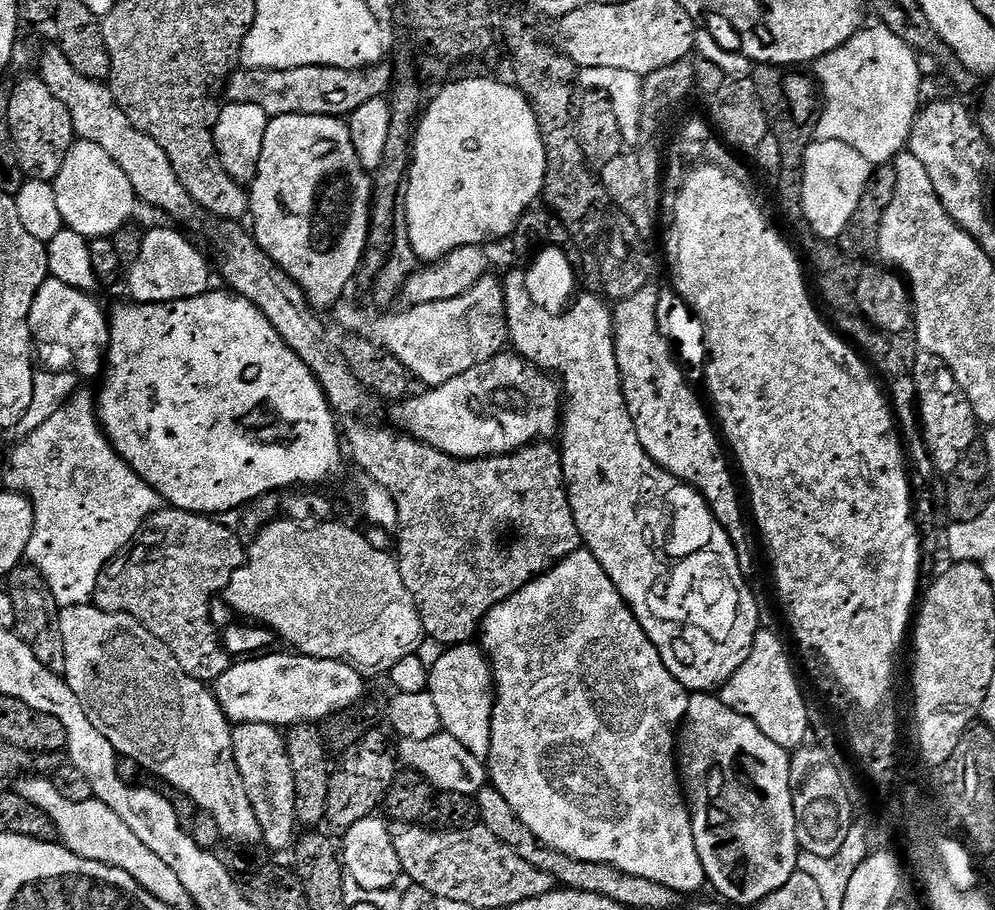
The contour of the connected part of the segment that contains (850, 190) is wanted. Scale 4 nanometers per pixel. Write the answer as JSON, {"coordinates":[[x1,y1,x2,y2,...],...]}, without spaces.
{"coordinates":[[816,140,804,149,800,170,801,206,803,219,812,227,811,235,825,242,839,241,842,230,850,222,865,188,870,183,870,165,848,144,833,140]]}

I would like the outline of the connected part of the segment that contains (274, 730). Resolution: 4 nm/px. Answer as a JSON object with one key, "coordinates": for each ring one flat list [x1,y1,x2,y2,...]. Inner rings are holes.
{"coordinates":[[238,724,232,729,232,760,236,763,236,772,240,776,242,786,250,800,254,818,260,827,260,839,263,847,272,852,280,852,283,848,291,849,294,844,292,831,298,828,296,807,294,806,294,776,290,771,288,757,288,741,285,733,275,724]]}

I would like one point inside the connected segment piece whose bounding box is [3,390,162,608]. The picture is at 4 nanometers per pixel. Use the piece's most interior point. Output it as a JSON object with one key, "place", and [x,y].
{"place":[89,503]}

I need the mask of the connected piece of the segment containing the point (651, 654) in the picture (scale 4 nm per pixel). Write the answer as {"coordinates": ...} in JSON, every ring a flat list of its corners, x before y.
{"coordinates":[[586,550,579,552,571,552,566,559,561,560,544,573,536,580,531,580,526,586,522,586,522,590,518,590,510,598,506,598,506,602,502,602,498,606,494,606,494,610,490,610,486,614,486,618,480,623,480,630,478,633,478,644,485,656,488,657,488,663,492,668,492,679,494,681,494,703,492,706,492,733,490,734,490,754,486,761,488,775,490,777,491,787,497,788,502,794,502,798,506,798,506,802,510,804,514,810,514,814,523,822,524,827,528,831,536,835,536,839,544,844,547,848,552,848,556,852,566,854,575,860,582,862,592,862,594,864,608,864,611,868,632,874,638,878,644,878,650,882,656,882,662,886,666,886,670,890,674,890,677,894,684,894,684,892,696,892,700,887,705,887,706,881,704,878,704,871,702,870,702,862,698,858,698,850,694,846,694,834,692,833,692,813,688,811,685,793,682,791,682,780,678,775,678,764,676,768,676,760,672,755,676,752,676,728,683,725,684,715,688,709,688,697,690,695,688,689,683,688,673,676,666,670,666,666,660,660,658,650,648,641,648,635,642,630,642,626,636,620,636,616,632,613,632,609,628,607,627,603,621,599,616,587,598,561]]}

